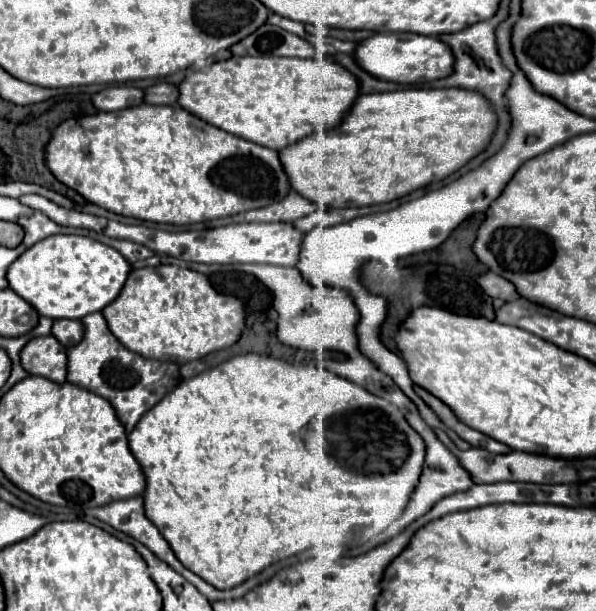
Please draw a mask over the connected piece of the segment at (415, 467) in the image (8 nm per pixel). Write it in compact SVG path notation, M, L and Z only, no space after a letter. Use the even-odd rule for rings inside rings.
M258 354L234 356L232 360L228 360L228 362L220 364L220 366L216 366L216 368L204 370L202 374L198 374L198 376L194 376L194 378L182 380L170 394L166 394L166 398L162 398L162 402L158 402L158 406L150 408L150 410L138 420L138 426L128 434L128 446L130 446L130 452L134 454L134 458L138 460L140 468L142 468L142 472L144 472L144 476L146 476L146 490L144 490L144 514L146 514L146 518L160 530L160 534L164 536L164 540L170 544L170 548L174 550L174 554L178 556L178 560L180 560L188 570L192 570L192 572L198 574L202 580L206 580L208 584L212 584L214 588L220 588L220 590L234 588L234 586L242 584L244 580L248 580L250 576L254 576L254 574L258 574L260 570L264 570L266 566L270 566L270 564L274 564L274 562L278 562L278 560L284 560L284 558L288 558L288 556L294 556L294 554L298 554L298 552L302 552L302 550L308 550L308 548L316 546L320 538L324 538L326 534L330 534L330 532L336 530L338 522L346 522L346 526L348 526L348 538L346 538L346 540L348 540L350 544L362 544L362 542L370 540L372 536L380 534L382 530L386 530L388 524L392 524L392 522L404 512L404 506L408 504L408 498L410 498L414 486L418 484L418 478L420 478L420 472L422 472L422 462L424 462L424 450L426 450L422 438L410 428L410 424L404 420L404 416L398 412L398 408L396 408L394 404L390 404L388 400L378 398L378 396L374 396L374 394L368 394L368 390L362 390L362 388L360 388L358 384L354 384L354 382L348 382L348 380L344 380L344 378L336 378L336 376L330 374L330 372L322 372L322 368L318 368L318 366L292 366L292 364L284 362L284 360L276 360L276 358L268 358L268 356L258 356Z

